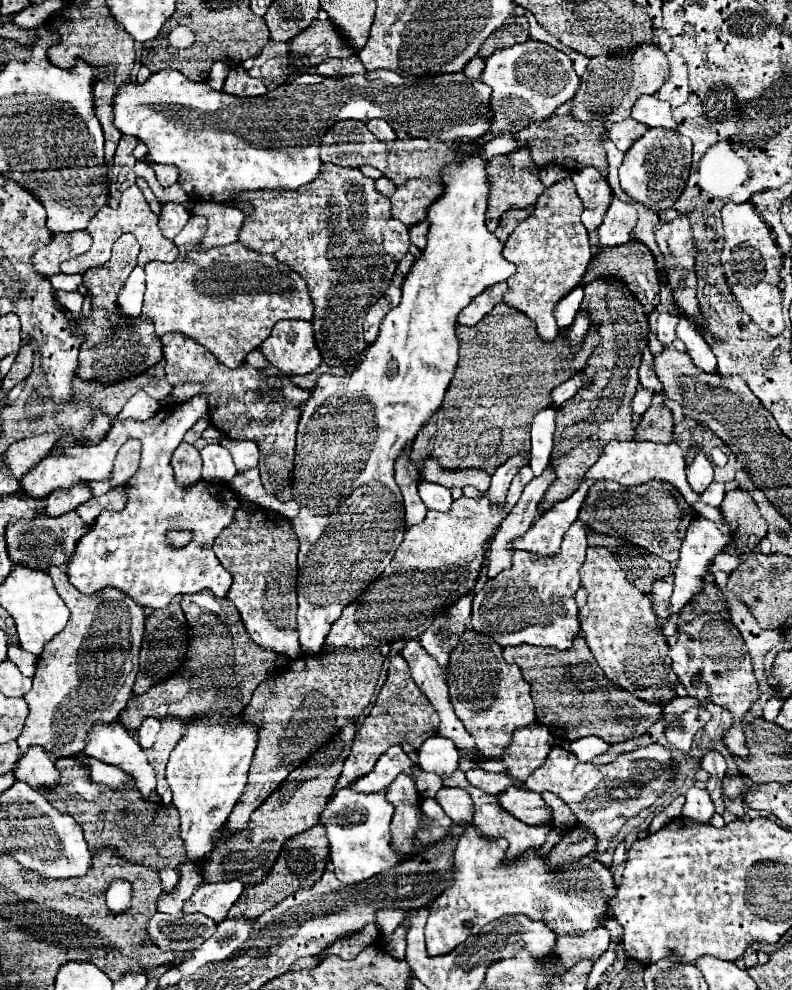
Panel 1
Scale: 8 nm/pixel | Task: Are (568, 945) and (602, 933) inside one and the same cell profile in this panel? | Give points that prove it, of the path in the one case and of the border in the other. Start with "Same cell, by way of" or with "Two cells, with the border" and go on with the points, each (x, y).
Same cell, by way of (572, 941)

